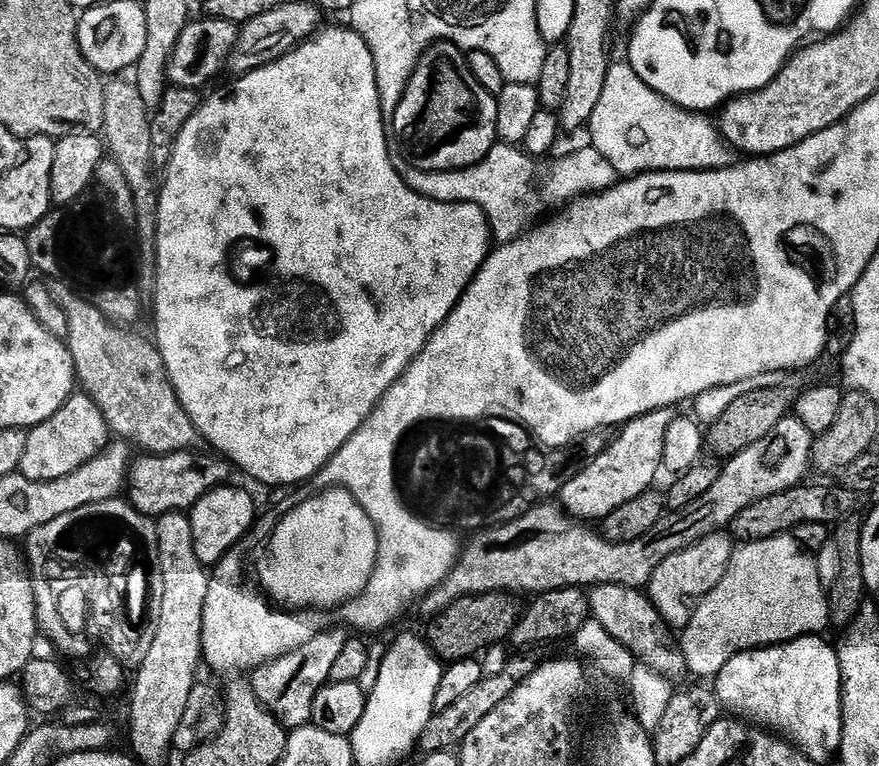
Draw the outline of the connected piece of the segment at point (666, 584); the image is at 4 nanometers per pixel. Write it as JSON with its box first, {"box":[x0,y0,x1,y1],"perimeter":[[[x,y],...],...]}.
{"box":[650,530,738,630],"perimeter":[[[724,530],[710,533],[692,544],[688,550],[677,550],[672,557],[666,558],[656,567],[650,583],[650,599],[659,610],[665,625],[672,627],[673,624],[677,630],[687,628],[694,611],[694,602],[703,600],[716,589],[718,582],[722,582],[738,547],[737,541],[732,541],[728,534]]]}

